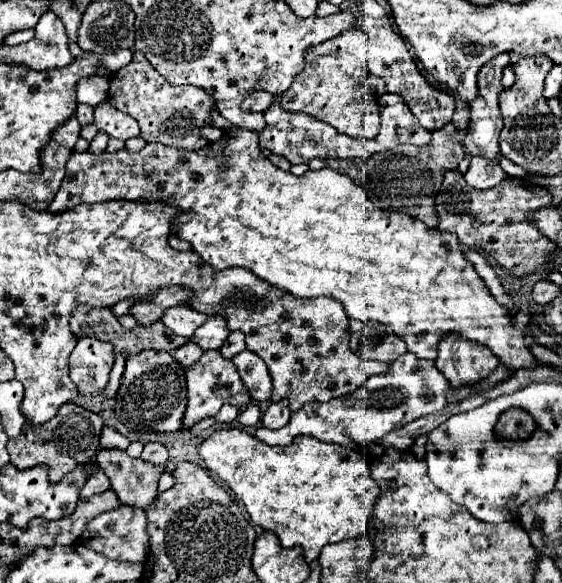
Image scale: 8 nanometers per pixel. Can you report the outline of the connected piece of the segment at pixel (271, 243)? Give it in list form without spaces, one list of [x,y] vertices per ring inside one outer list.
[[[230,127],[224,131],[222,139],[214,141],[214,143],[208,143],[206,147],[198,149],[198,151],[186,151],[186,149],[176,149],[176,147],[170,147],[170,145],[160,145],[160,143],[146,143],[146,147],[140,151],[140,153],[130,153],[126,149],[120,149],[116,153],[92,153],[92,151],[84,151],[84,153],[78,153],[78,151],[72,151],[68,161],[66,161],[66,177],[56,193],[56,197],[52,199],[50,203],[50,211],[62,211],[62,209],[70,209],[72,205],[78,205],[78,203],[98,203],[98,201],[106,201],[106,199],[134,199],[134,201],[140,201],[140,199],[150,199],[150,201],[156,201],[156,199],[162,199],[162,201],[172,201],[174,197],[180,199],[180,211],[178,215],[174,217],[172,221],[172,233],[184,241],[188,241],[192,245],[192,249],[196,249],[196,253],[206,261],[210,263],[214,269],[222,271],[222,269],[228,269],[228,267],[246,267],[250,269],[256,277],[268,281],[270,285],[282,289],[282,291],[288,291],[296,297],[302,297],[302,299],[316,299],[316,297],[332,297],[336,301],[340,301],[348,313],[348,317],[354,317],[354,319],[360,319],[362,323],[366,321],[378,321],[378,323],[384,323],[384,325],[390,325],[394,333],[398,333],[398,337],[402,337],[408,345],[408,351],[414,353],[416,357],[422,357],[422,359],[436,359],[436,347],[438,347],[438,341],[444,333],[448,331],[456,331],[460,333],[464,339],[472,339],[472,341],[478,341],[486,347],[492,349],[494,355],[500,357],[502,363],[510,365],[510,369],[520,369],[520,367],[534,367],[534,355],[528,351],[528,347],[524,345],[524,333],[526,331],[516,331],[512,327],[512,319],[510,319],[510,311],[506,307],[502,307],[500,303],[496,303],[496,299],[490,295],[488,287],[484,285],[482,277],[476,273],[474,265],[466,259],[464,251],[460,249],[460,243],[458,243],[458,237],[454,237],[454,233],[442,233],[438,231],[436,227],[426,227],[422,221],[418,219],[412,219],[410,215],[404,215],[404,213],[390,213],[390,211],[382,211],[378,207],[374,207],[374,203],[368,199],[366,191],[362,187],[358,187],[350,177],[346,175],[340,175],[336,173],[334,169],[330,167],[324,167],[320,171],[306,171],[302,177],[296,177],[292,175],[290,171],[282,171],[278,167],[274,167],[260,151],[260,145],[258,145],[258,133],[250,131],[250,129],[244,129],[244,127]]]

